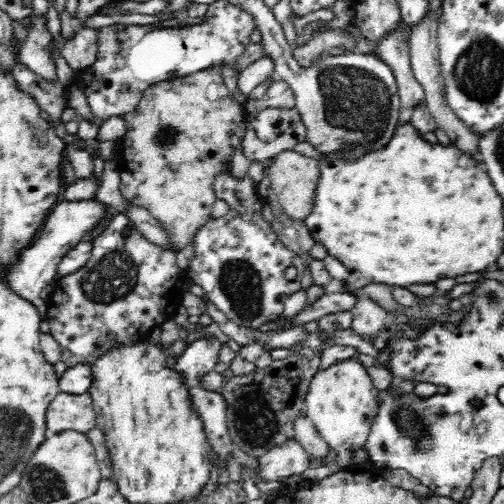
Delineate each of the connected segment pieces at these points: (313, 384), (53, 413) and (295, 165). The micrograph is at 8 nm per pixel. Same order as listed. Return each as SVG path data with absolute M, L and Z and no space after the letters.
M356 358L340 364L334 363L311 378L305 398L304 414L314 423L320 436L336 454L336 458L334 464L328 468L307 469L302 472L306 483L322 480L355 462L356 454L365 448L372 423L378 414L379 394L380 391L373 383L372 377Z
M60 391L48 405L44 433L46 437L64 429L87 433L94 428L95 420L95 408L89 392L74 394Z
M285 149L265 165L266 174L272 181L272 190L278 197L278 203L284 213L292 220L302 220L312 213L314 192L320 179L319 164L315 158L296 152L295 149Z

